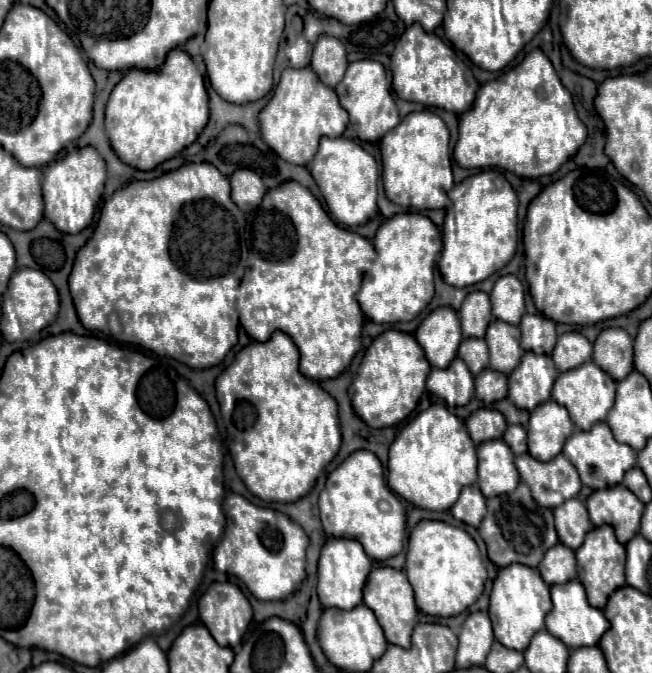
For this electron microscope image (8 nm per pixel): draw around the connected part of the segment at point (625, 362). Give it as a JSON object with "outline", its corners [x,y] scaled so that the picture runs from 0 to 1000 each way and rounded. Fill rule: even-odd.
{"outline":[[[951,486],[926,489],[911,507],[908,536],[911,530],[914,530],[914,542],[920,542],[939,563],[951,566],[951,560],[960,560],[972,548],[969,501]]]}

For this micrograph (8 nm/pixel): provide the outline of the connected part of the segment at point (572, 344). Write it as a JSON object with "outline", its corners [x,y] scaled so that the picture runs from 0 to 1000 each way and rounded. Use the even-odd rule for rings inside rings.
{"outline":[[[865,495],[856,501],[856,510],[847,522],[847,533],[853,536],[856,551],[871,551],[896,536],[902,536],[908,527],[908,510],[893,495]]]}

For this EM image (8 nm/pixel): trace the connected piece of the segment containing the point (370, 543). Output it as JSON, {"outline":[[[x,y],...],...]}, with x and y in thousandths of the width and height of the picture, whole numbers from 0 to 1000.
{"outline":[[[543,670],[500,712],[500,724],[488,741],[491,771],[500,795],[546,798],[558,810],[567,831],[589,834],[620,813],[623,765],[617,747],[595,727],[583,682],[571,670]]]}

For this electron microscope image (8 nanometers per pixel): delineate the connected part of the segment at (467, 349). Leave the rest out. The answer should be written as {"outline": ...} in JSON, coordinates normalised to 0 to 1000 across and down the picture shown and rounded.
{"outline":[[[715,501],[709,504],[702,516],[702,530],[724,548],[724,554],[736,554],[736,548],[748,545],[748,513],[742,513],[742,504]]]}

